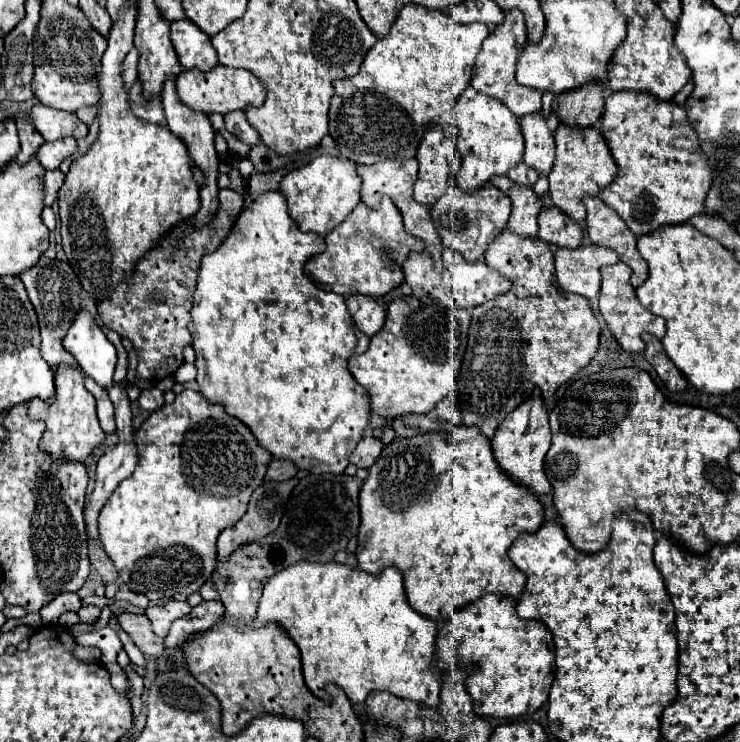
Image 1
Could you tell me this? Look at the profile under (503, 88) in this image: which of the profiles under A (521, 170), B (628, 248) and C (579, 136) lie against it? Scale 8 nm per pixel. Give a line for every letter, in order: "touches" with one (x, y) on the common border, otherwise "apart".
A: apart
B: apart
C: apart

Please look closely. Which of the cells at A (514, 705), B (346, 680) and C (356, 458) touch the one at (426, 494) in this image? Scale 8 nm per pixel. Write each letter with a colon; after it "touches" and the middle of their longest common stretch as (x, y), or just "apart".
A: touches (477, 599)
B: touches (403, 587)
C: touches (377, 458)

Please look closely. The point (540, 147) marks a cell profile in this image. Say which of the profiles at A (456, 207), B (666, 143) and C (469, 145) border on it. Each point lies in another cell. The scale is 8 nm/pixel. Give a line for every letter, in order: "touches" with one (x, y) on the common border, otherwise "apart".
A: apart
B: apart
C: touches (523, 138)

